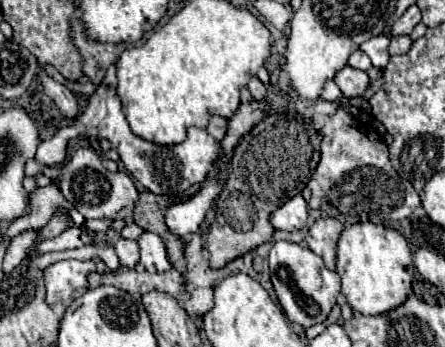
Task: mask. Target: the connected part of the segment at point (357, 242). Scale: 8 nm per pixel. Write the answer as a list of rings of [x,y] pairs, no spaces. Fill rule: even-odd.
[[[358,222],[346,226],[338,240],[336,272],[342,282],[342,294],[352,310],[360,314],[384,314],[394,306],[400,306],[412,292],[414,262],[406,238],[382,224]]]

